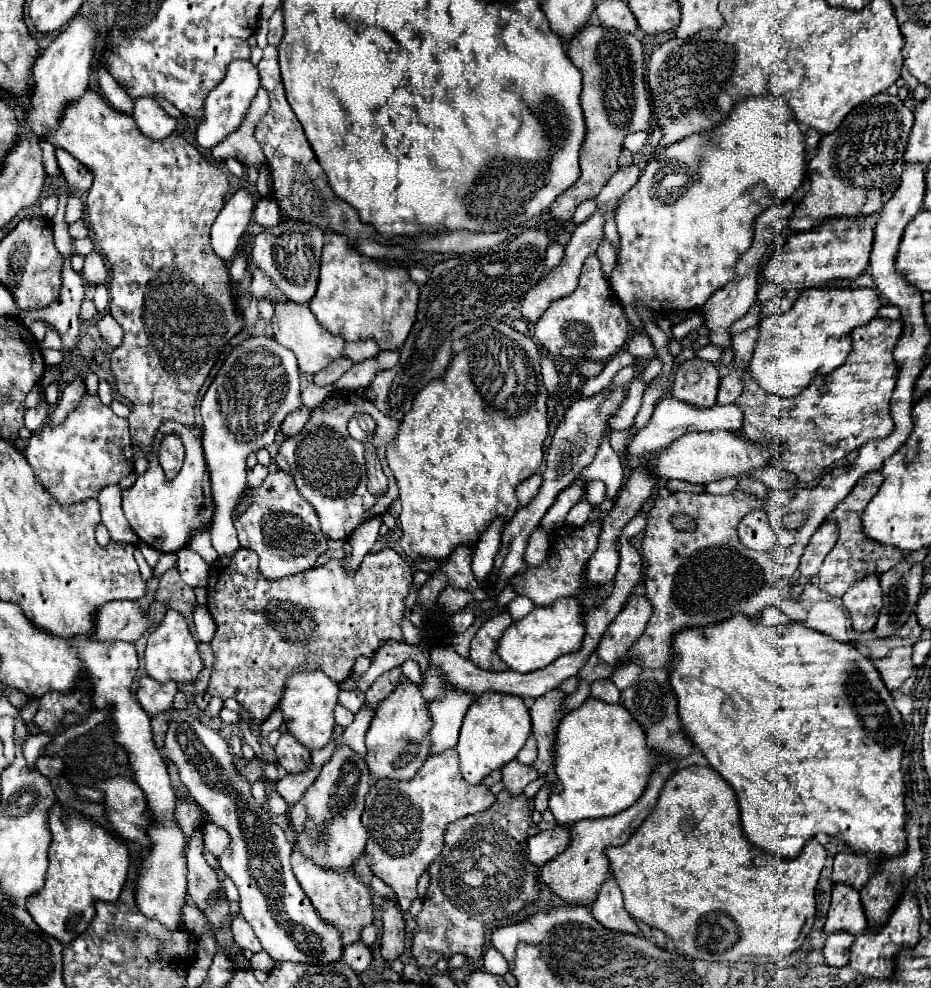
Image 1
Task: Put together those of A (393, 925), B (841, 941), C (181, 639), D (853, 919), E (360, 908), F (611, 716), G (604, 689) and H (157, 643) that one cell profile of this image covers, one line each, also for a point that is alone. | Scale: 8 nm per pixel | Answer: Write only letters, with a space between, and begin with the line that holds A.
A
B
C H
D
E
F
G

